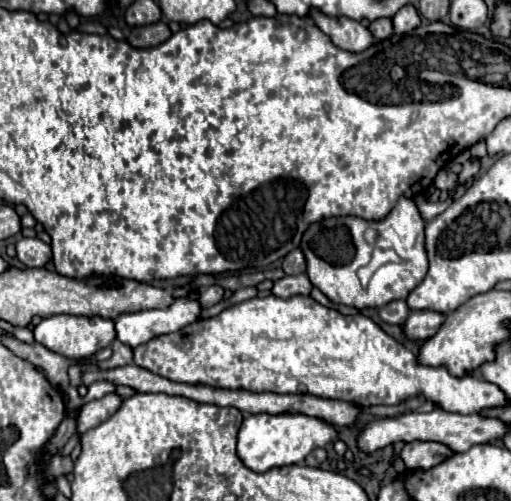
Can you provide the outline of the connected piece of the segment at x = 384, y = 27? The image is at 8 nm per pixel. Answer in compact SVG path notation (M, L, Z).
M382 18L382 20L374 20L374 22L370 22L368 30L372 32L372 36L374 36L376 40L390 38L392 32L394 32L394 28L392 28L392 20L390 20L390 18Z

